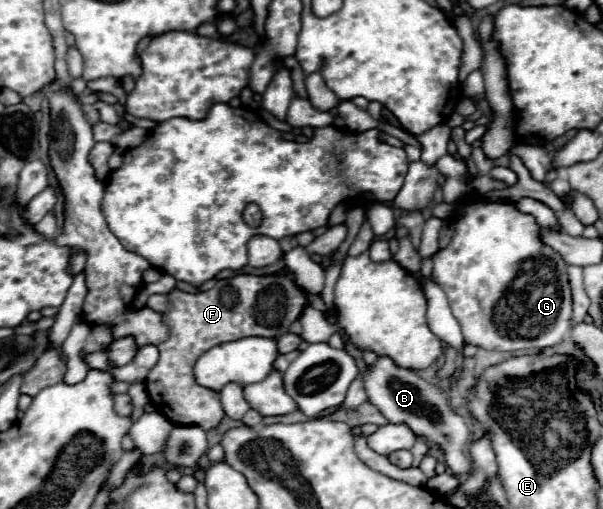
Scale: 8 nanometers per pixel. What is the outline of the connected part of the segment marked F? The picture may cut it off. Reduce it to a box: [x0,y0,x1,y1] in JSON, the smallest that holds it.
[145,274,307,430]

